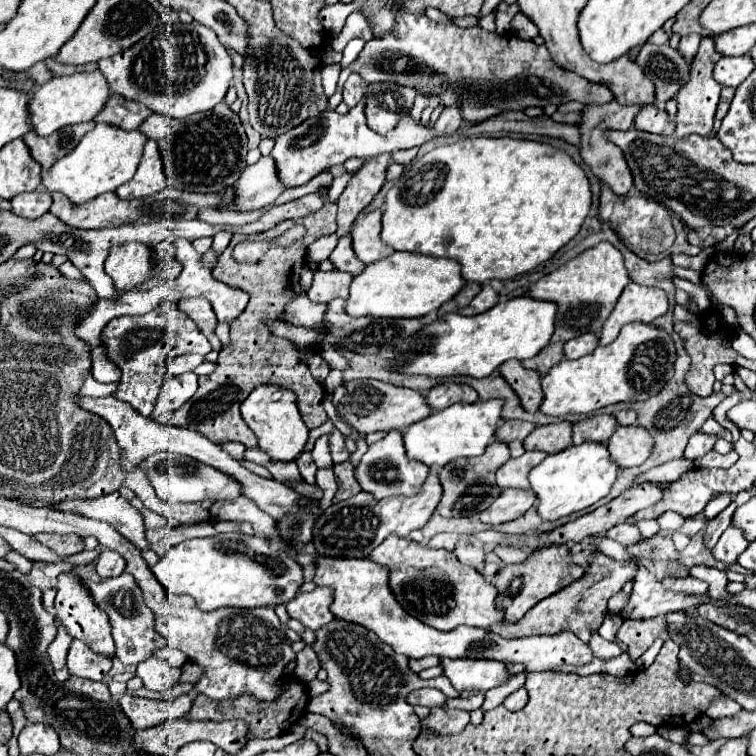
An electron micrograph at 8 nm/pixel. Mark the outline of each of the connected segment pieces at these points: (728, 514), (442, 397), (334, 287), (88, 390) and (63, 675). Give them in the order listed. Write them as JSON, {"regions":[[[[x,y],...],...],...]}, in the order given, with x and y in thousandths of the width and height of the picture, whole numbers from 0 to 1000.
{"regions":[[[[970,663],[962,673],[956,673],[946,687],[938,689],[938,697],[935,697],[935,705],[933,705],[933,721],[935,724],[946,724],[948,713],[954,710],[954,705],[967,694],[967,684],[970,684],[972,673],[975,673],[975,668]]],[[[589,504],[583,509],[570,512],[570,517],[565,520],[565,533],[573,541],[589,541],[599,533],[628,533],[631,530],[631,517],[623,509],[615,507],[602,507],[602,504]]],[[[440,356],[440,358],[417,358],[414,377],[406,385],[406,393],[414,401],[435,401],[443,393],[462,393],[462,377],[467,372],[464,361]]],[[[120,496],[112,501],[112,507],[110,507],[110,512],[107,512],[107,522],[115,522],[115,525],[142,525],[142,522],[152,522],[152,517],[155,517],[155,512],[157,512],[157,507],[131,507],[131,504],[126,504]]],[[[78,827],[78,835],[75,835],[75,843],[70,845],[70,851],[65,853],[62,864],[65,864],[65,872],[73,882],[73,896],[78,901],[86,901],[91,896],[89,890],[89,861],[91,861],[91,853],[94,853],[94,840],[89,837],[89,832],[83,827]]]]}

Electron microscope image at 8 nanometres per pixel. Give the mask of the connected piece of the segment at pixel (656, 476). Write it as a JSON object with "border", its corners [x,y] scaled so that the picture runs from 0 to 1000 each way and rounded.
{"border":[[[893,607],[893,610],[885,610],[880,615],[874,615],[874,618],[858,620],[856,626],[851,626],[845,631],[845,639],[851,639],[851,636],[896,636],[901,631],[901,626],[906,626],[917,618],[919,618],[919,610]]]}

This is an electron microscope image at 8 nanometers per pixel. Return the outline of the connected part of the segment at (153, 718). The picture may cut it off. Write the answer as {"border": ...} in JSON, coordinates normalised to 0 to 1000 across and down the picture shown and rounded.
{"border":[[[165,917],[157,925],[160,938],[168,943],[179,964],[194,964],[205,962],[216,954],[242,948],[253,938],[253,919],[237,919],[231,927],[208,927],[208,925],[192,925],[192,922],[176,922]]]}

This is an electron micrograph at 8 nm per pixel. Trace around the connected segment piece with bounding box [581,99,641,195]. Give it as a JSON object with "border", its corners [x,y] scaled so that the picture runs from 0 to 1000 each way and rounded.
{"border":[[[811,131],[808,136],[800,139],[776,139],[771,144],[771,160],[769,160],[769,208],[771,213],[782,221],[782,226],[808,247],[811,255],[816,258],[827,258],[832,250],[837,250],[837,231],[835,224],[824,208],[824,200],[803,187],[803,181],[798,179],[798,171],[821,171],[829,173],[837,168],[840,152],[845,149],[845,139],[821,139],[816,131]]]}

